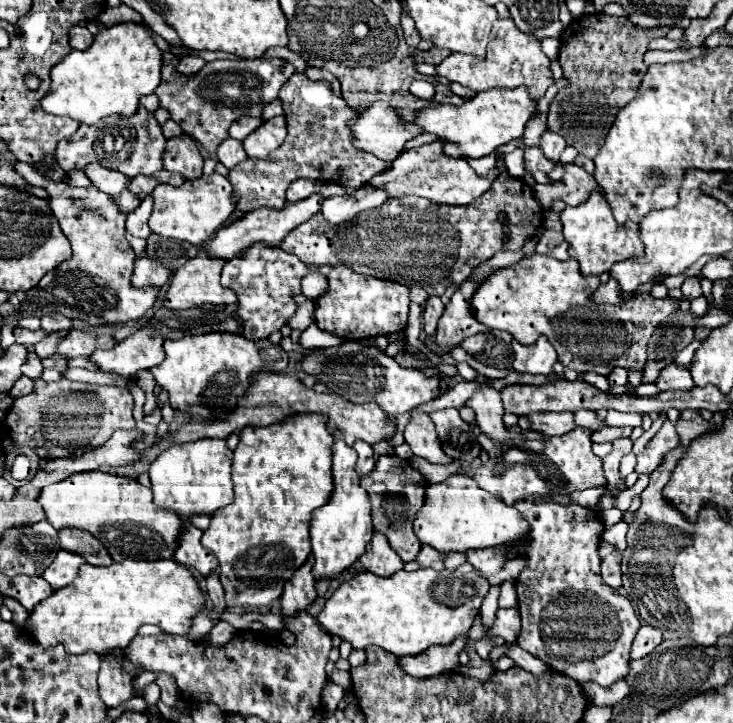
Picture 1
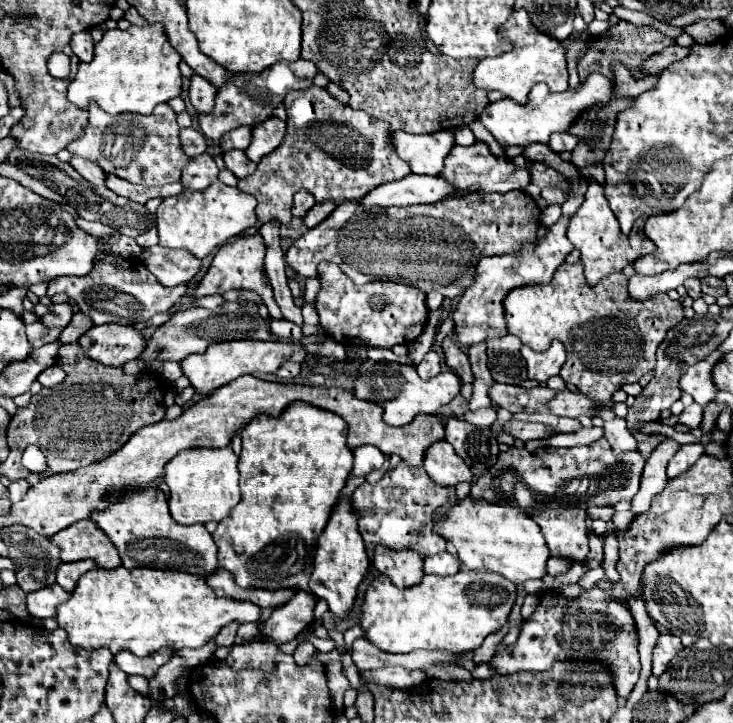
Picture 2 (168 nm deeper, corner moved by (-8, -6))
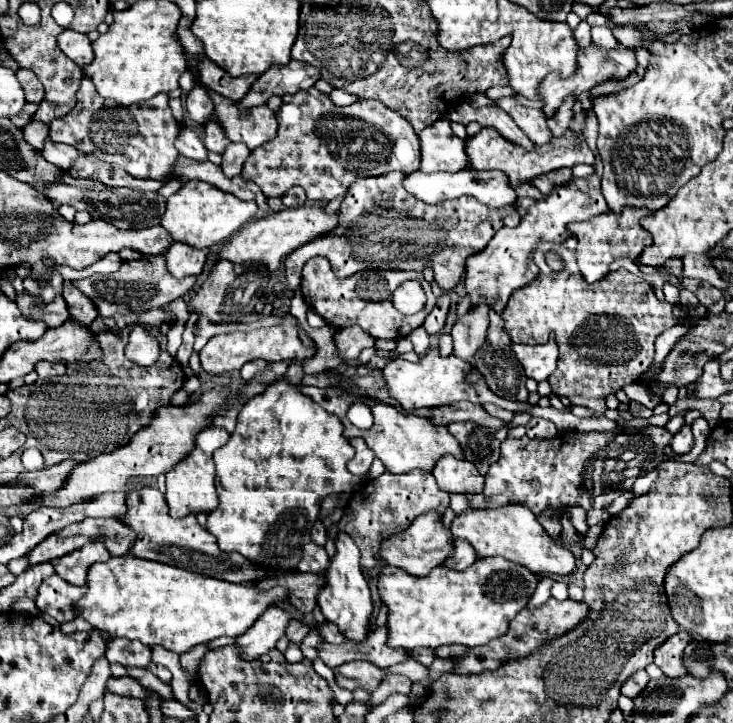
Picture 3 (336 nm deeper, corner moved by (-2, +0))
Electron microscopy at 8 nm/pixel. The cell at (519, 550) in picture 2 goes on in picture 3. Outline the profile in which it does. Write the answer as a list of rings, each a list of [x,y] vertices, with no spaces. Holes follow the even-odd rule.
[[[506,505],[500,509],[476,509],[458,515],[452,521],[454,537],[468,539],[480,557],[506,557],[518,565],[528,567],[536,575],[572,575],[576,571],[576,559],[572,551],[556,543],[546,529],[538,523],[536,515],[524,505]]]

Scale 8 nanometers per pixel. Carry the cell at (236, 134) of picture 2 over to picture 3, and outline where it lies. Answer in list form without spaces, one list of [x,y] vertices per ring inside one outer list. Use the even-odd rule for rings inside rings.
[[[210,121],[206,125],[206,137],[204,137],[204,145],[208,151],[214,151],[214,153],[224,153],[224,149],[228,147],[230,141],[226,141],[222,137],[222,129],[218,129],[218,123],[216,121]]]

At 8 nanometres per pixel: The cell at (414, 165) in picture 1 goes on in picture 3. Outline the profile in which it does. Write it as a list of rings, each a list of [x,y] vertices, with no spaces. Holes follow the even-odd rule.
[[[482,129],[478,135],[470,137],[466,143],[466,153],[470,153],[470,169],[474,171],[486,171],[486,169],[500,169],[510,177],[510,185],[518,187],[524,181],[532,181],[532,177],[538,177],[542,173],[560,169],[560,167],[574,167],[578,163],[594,165],[594,153],[588,147],[584,135],[574,133],[572,129],[566,131],[562,137],[550,137],[548,143],[536,145],[532,151],[504,139],[496,129]]]

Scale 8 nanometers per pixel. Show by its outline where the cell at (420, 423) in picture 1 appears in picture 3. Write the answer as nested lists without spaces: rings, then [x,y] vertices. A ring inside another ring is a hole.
[[[440,457],[432,473],[438,481],[438,487],[448,493],[474,495],[482,493],[484,489],[484,477],[478,473],[478,469],[472,463],[456,457]]]

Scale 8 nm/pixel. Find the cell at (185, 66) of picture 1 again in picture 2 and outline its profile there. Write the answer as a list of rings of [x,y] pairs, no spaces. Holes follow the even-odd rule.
[[[194,73],[190,79],[188,93],[190,93],[190,103],[194,105],[194,109],[198,113],[208,113],[212,109],[212,103],[216,97],[216,87],[210,81],[206,81]]]

